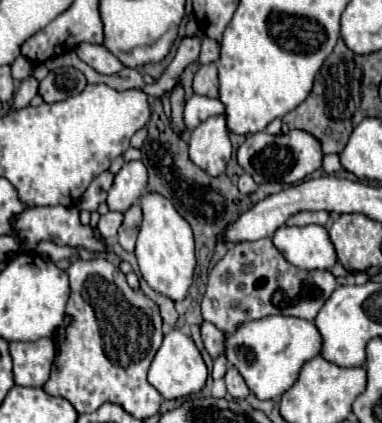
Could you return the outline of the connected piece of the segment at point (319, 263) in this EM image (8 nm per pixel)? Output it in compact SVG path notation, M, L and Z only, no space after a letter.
M283 225L275 231L273 245L291 265L307 271L331 269L337 263L335 247L329 241L327 229L321 225Z

